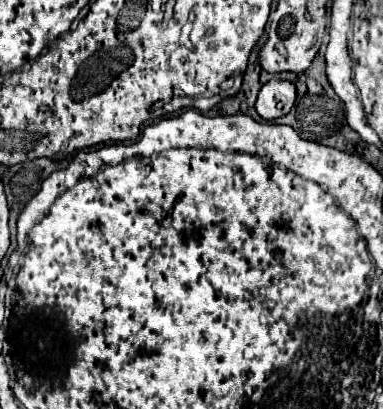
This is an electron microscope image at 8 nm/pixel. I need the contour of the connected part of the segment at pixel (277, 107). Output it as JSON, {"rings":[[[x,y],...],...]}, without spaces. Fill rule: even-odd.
{"rings":[[[270,80],[262,86],[258,100],[256,100],[256,112],[264,120],[274,120],[290,112],[290,108],[296,102],[296,86],[290,80]]]}

